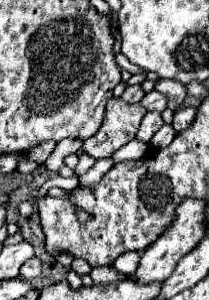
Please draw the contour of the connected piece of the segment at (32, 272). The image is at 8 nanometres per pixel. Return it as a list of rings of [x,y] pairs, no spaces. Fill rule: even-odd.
[[[35,256],[35,258],[29,258],[23,266],[21,266],[21,276],[27,278],[27,280],[33,280],[41,274],[41,260]]]

